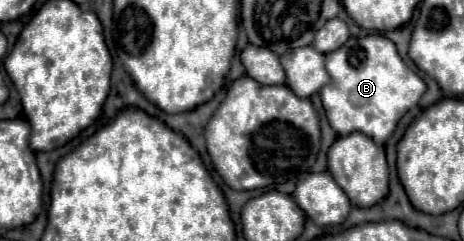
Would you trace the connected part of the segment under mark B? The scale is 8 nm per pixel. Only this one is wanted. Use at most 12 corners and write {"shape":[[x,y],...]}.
{"shape":[[380,35],[326,53],[332,129],[386,143],[426,83]]}

